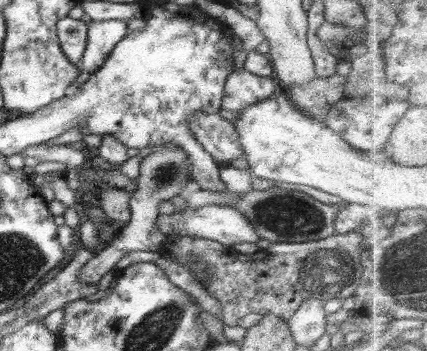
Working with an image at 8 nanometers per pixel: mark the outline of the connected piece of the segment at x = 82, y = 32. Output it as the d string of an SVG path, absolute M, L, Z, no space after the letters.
M61 18L57 30L62 52L72 64L78 65L87 45L87 23L81 19Z

